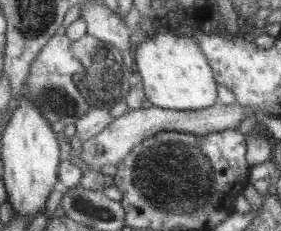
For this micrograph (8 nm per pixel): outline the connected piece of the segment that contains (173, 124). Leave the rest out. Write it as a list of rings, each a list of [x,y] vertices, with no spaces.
[[[219,101],[203,109],[193,111],[163,109],[157,106],[127,110],[121,116],[113,118],[95,137],[82,142],[79,158],[89,165],[91,170],[98,171],[105,164],[117,165],[137,142],[155,135],[158,131],[175,130],[205,135],[227,128],[235,129],[237,123],[243,118],[253,118],[252,110],[258,111],[258,109],[238,106],[237,104],[222,104]]]

